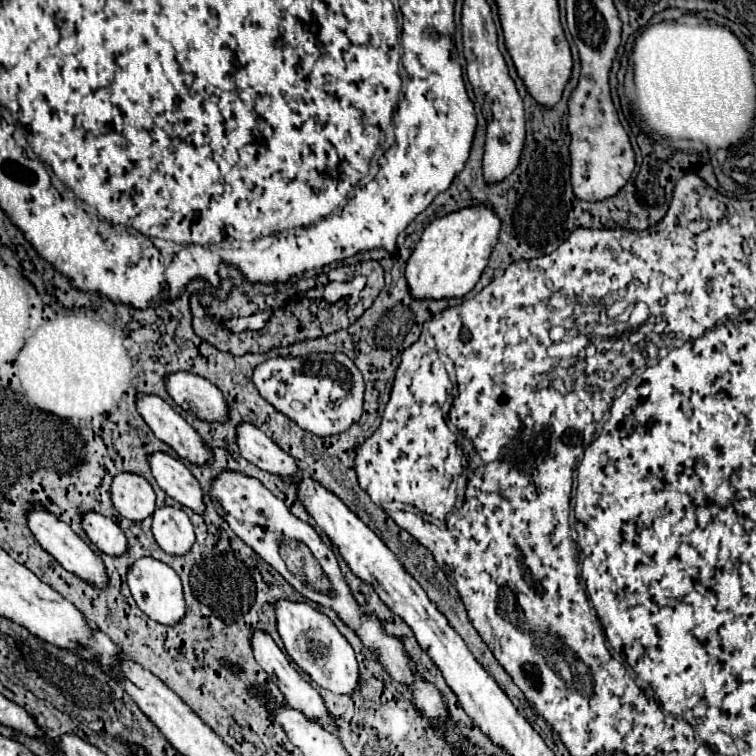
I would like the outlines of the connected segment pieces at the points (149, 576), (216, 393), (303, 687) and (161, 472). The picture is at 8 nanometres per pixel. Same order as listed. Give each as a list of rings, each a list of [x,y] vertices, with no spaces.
[[[143,557],[139,559],[127,573],[127,585],[131,589],[133,599],[137,601],[139,609],[153,621],[161,623],[161,625],[177,625],[181,623],[181,619],[187,613],[187,605],[185,605],[185,597],[183,597],[183,587],[181,587],[181,579],[177,577],[177,573],[151,557]]]
[[[179,371],[167,377],[165,387],[171,399],[197,419],[217,423],[225,423],[229,419],[229,407],[223,393],[205,377]]]
[[[253,633],[253,637],[251,637],[251,641],[253,641],[253,655],[255,655],[255,659],[257,659],[257,663],[267,671],[267,675],[269,675],[269,679],[281,689],[281,693],[285,695],[285,701],[287,701],[287,705],[291,707],[291,709],[297,709],[297,711],[301,711],[307,719],[311,719],[311,721],[315,721],[315,723],[319,723],[323,729],[329,729],[331,733],[335,733],[337,729],[339,729],[339,725],[337,725],[337,721],[335,721],[335,717],[327,711],[327,707],[325,707],[325,701],[323,701],[323,697],[291,667],[291,663],[287,661],[287,655],[275,645],[275,641],[267,635],[267,633]]]
[[[153,453],[149,457],[151,473],[157,479],[157,485],[183,507],[193,509],[195,513],[205,511],[203,489],[199,481],[191,475],[191,471],[183,465],[183,461],[169,457],[165,453]]]

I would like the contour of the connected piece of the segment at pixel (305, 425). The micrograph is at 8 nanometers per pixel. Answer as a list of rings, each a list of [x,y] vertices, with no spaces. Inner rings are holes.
[[[311,353],[305,357],[271,357],[255,367],[253,371],[253,383],[259,391],[259,395],[271,403],[277,411],[287,415],[291,421],[295,421],[303,431],[325,437],[325,435],[341,435],[347,431],[347,425],[353,423],[353,415],[345,413],[345,395],[353,395],[347,391],[353,391],[357,367],[345,353]]]

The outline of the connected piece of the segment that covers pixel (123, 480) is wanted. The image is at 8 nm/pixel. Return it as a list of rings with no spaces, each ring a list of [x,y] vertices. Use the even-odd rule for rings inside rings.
[[[119,473],[111,483],[111,493],[115,509],[129,521],[143,521],[155,511],[155,491],[141,475]]]

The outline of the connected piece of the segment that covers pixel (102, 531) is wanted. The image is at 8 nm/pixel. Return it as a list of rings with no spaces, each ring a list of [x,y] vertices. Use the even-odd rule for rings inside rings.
[[[87,513],[83,517],[83,529],[87,533],[87,537],[99,547],[99,551],[103,551],[105,555],[125,555],[127,553],[127,537],[125,533],[107,517],[99,515],[99,513]]]

